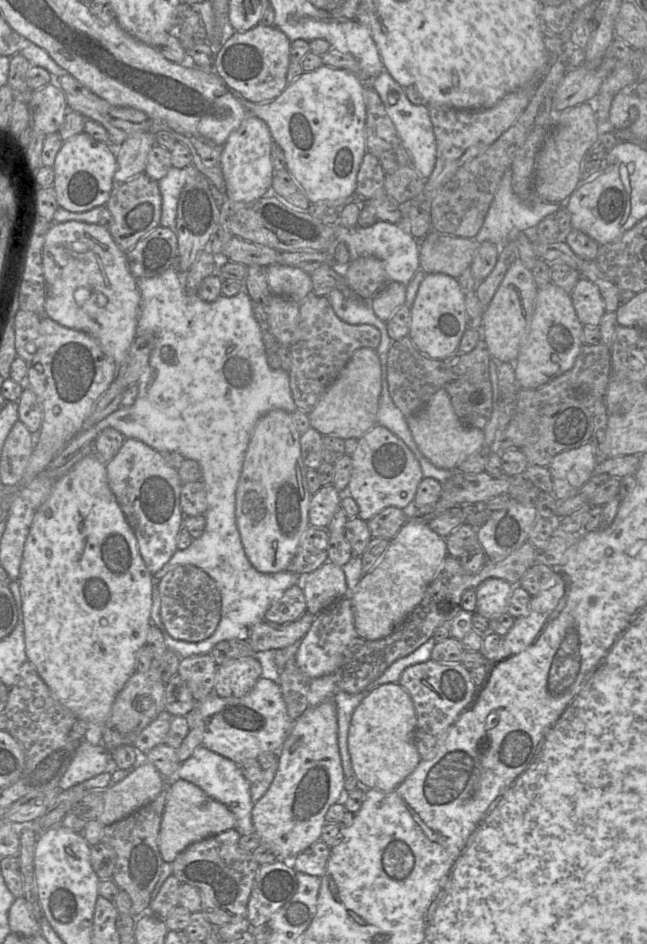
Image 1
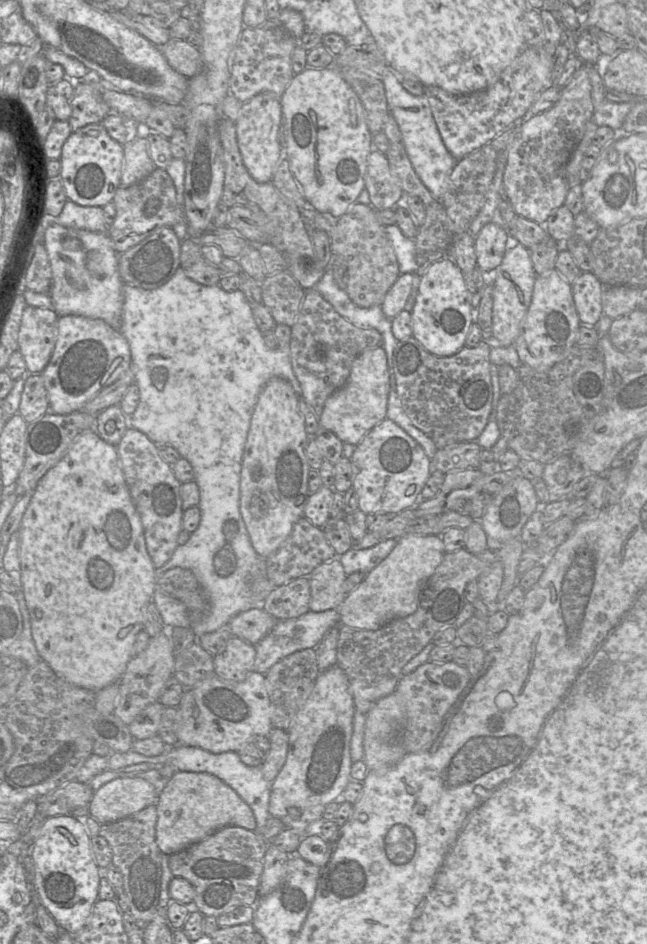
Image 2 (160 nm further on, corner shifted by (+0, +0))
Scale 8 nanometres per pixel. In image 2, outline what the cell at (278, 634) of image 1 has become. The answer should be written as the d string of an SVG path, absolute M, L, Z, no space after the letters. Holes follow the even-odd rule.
M252 608L235 615L226 628L233 636L256 645L273 629L277 622L276 618L262 608Z

